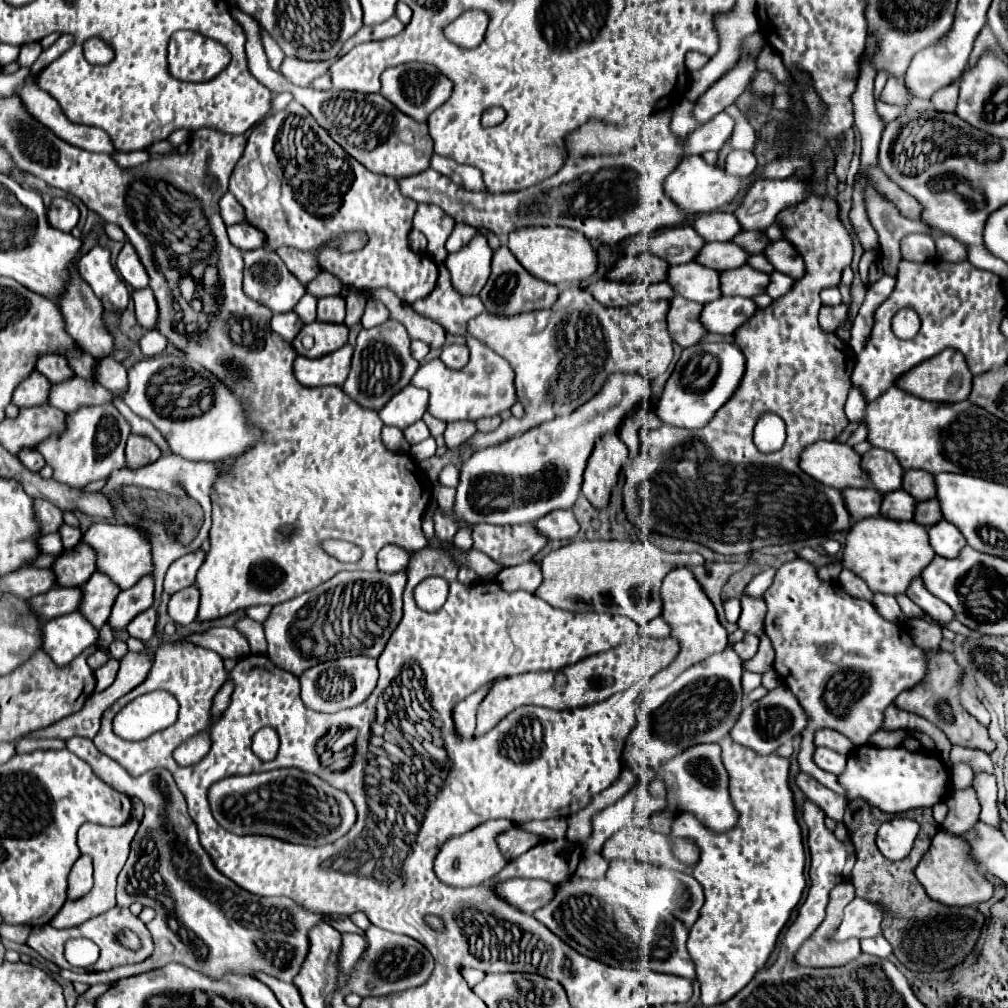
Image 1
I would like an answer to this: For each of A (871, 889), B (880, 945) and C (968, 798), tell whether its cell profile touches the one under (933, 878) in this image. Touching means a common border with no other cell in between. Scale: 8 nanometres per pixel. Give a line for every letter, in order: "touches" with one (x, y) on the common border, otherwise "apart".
A: touches (940, 902)
B: apart
C: touches (951, 832)

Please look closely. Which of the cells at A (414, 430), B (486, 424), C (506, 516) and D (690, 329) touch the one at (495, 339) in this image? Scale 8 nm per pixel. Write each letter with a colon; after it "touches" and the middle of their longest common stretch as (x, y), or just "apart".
A: apart
B: touches (490, 431)
C: touches (548, 420)
D: touches (667, 316)

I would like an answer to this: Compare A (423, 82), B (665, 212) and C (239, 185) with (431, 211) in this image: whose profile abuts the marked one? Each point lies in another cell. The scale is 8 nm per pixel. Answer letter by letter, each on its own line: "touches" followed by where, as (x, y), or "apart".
A: apart
B: touches (440, 209)
C: touches (413, 216)

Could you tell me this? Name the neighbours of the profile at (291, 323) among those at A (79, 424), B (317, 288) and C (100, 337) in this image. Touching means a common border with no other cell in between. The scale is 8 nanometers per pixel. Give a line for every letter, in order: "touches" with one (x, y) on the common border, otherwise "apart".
A: apart
B: apart
C: apart

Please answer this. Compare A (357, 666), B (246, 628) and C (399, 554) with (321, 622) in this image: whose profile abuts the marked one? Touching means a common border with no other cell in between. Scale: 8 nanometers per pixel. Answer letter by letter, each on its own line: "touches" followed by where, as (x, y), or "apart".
A: touches (338, 658)
B: touches (265, 638)
C: touches (388, 572)

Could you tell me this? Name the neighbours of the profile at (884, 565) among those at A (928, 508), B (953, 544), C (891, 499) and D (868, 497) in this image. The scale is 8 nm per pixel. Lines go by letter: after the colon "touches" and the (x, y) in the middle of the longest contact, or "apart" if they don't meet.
A: touches (920, 523)
B: touches (929, 543)
C: touches (896, 520)
D: touches (866, 516)

